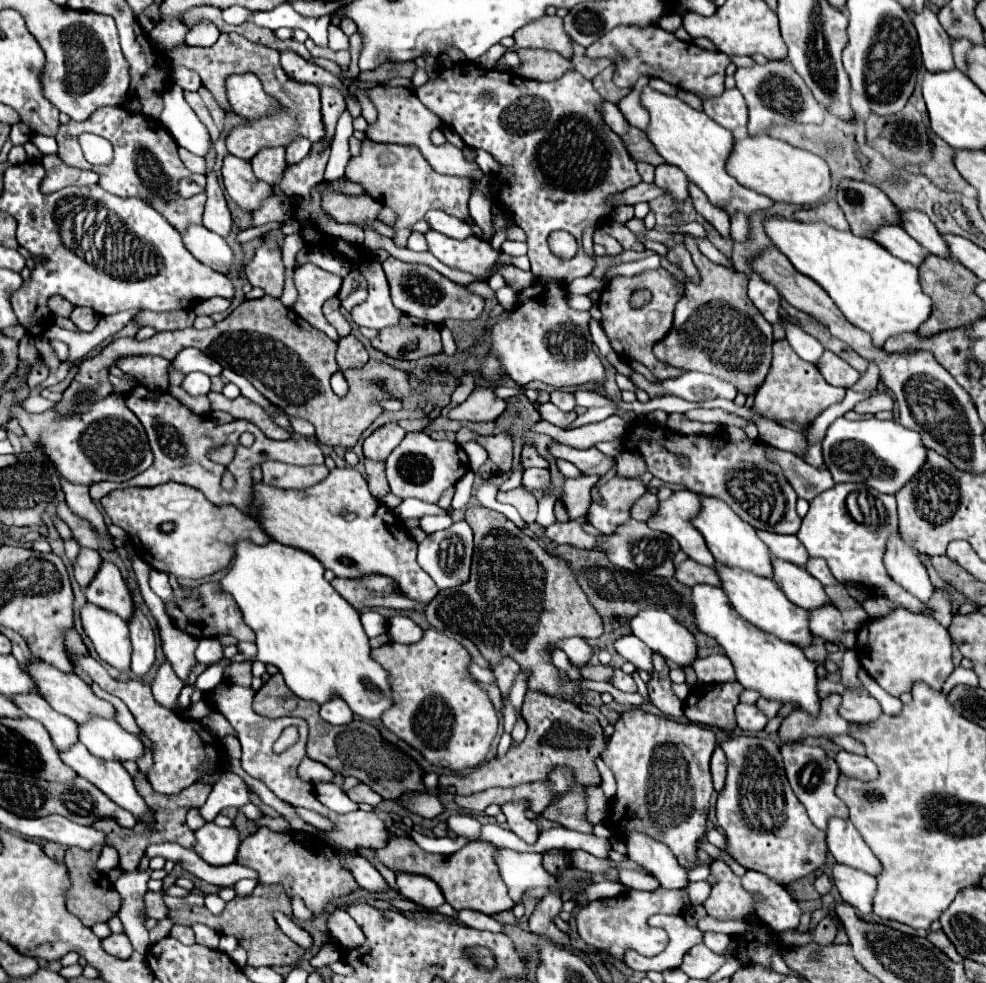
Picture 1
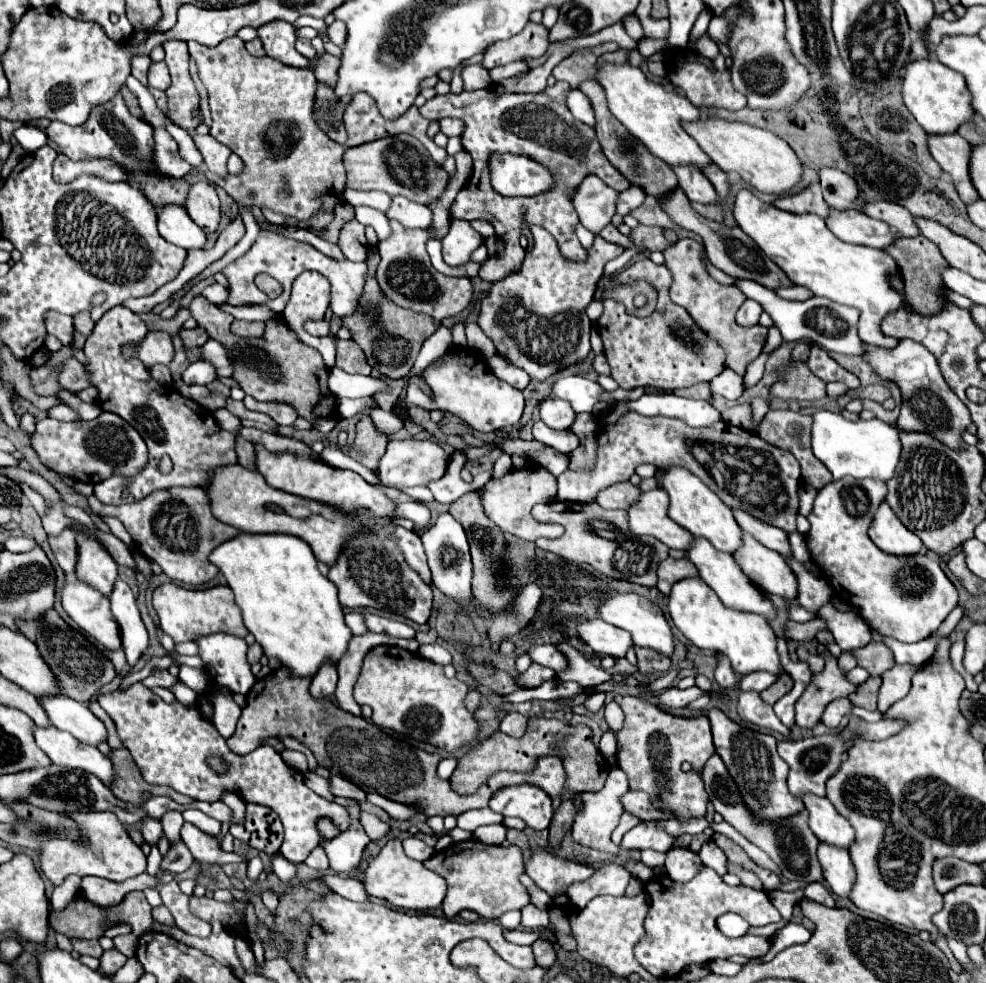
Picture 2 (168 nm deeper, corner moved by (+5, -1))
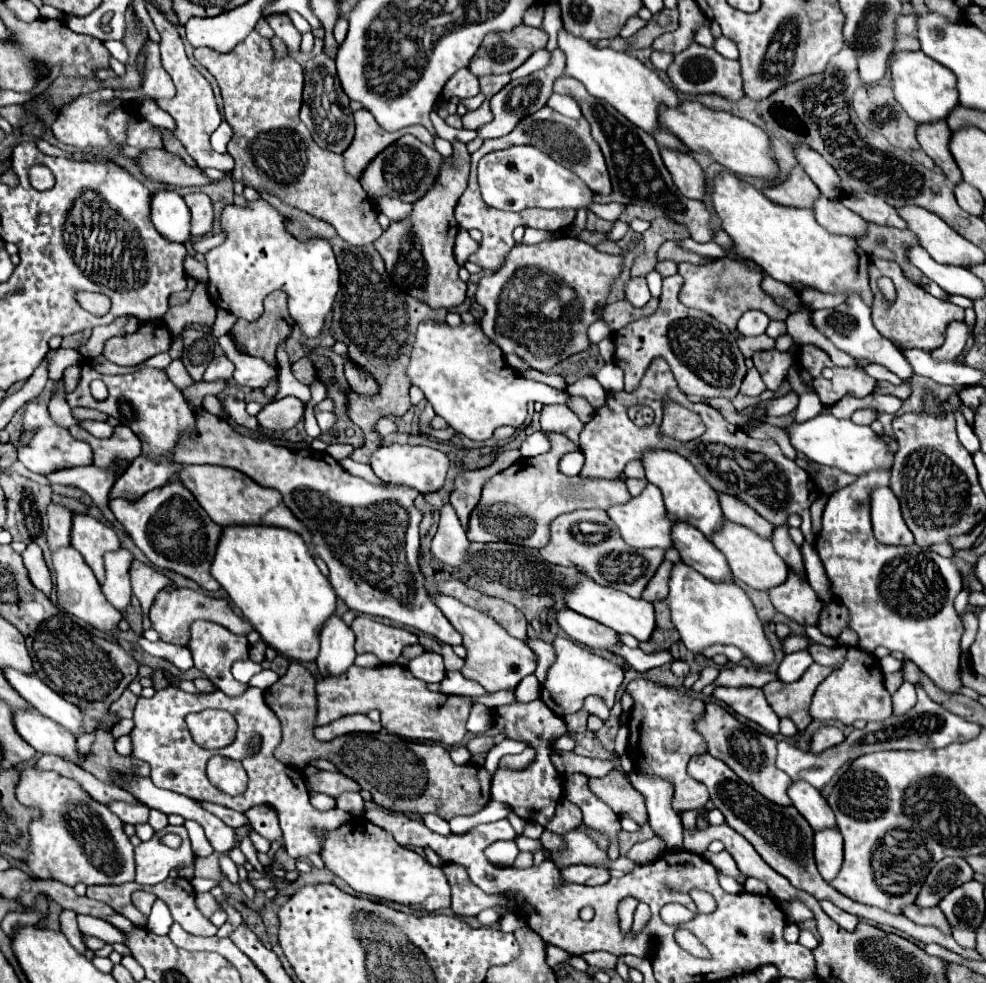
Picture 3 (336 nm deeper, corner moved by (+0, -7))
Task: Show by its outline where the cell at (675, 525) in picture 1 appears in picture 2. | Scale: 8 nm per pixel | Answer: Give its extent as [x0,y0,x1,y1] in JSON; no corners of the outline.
[627,488,693,550]

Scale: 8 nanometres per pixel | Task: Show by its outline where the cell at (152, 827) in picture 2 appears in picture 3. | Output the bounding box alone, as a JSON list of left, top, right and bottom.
[110,802,150,824]

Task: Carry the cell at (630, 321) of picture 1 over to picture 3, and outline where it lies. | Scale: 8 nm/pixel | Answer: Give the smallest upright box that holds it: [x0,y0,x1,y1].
[612,274,746,400]

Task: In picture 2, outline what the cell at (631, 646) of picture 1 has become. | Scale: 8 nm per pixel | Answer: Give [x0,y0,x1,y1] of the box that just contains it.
[575,618,633,658]

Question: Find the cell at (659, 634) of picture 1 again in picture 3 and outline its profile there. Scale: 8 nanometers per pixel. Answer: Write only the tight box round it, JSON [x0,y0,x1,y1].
[566,576,656,642]

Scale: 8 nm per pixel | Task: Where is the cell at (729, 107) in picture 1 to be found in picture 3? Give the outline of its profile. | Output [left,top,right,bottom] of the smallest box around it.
[668,44,744,102]

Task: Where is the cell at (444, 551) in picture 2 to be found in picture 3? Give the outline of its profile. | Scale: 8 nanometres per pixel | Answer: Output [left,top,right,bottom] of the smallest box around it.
[432,504,470,566]

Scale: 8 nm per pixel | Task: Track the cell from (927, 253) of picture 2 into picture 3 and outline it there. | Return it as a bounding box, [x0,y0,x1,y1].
[858,224,922,286]

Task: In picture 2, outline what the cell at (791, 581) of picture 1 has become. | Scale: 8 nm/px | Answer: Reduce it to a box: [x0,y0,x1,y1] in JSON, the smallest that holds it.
[733,534,797,600]

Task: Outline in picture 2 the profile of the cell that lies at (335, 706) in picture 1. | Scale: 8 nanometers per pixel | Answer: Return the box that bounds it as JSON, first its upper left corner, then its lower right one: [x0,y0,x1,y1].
[311,664,337,698]

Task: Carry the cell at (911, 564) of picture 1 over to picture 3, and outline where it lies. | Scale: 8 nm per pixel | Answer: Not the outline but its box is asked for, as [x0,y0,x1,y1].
[872,488,914,546]

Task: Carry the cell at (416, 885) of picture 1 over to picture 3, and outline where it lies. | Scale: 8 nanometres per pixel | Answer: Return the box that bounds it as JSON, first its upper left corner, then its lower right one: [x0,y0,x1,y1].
[320,818,450,912]

